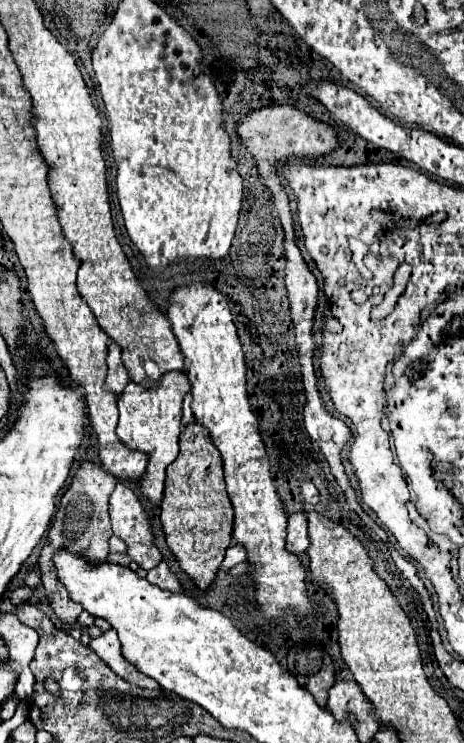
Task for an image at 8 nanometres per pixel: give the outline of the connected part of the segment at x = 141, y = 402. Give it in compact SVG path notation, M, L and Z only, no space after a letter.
M169 372L161 378L159 386L153 390L145 390L139 384L129 382L119 404L119 424L117 424L117 436L121 444L125 444L129 450L145 452L149 462L145 468L143 478L137 482L139 490L145 498L149 498L155 506L163 500L163 488L165 488L165 468L177 458L179 454L179 434L181 434L181 402L183 396L189 392L189 380L183 372Z

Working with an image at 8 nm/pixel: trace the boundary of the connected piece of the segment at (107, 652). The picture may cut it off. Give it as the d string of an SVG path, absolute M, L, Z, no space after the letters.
M107 630L99 638L93 638L89 642L89 648L123 680L131 684L139 684L141 688L159 688L159 684L153 678L147 678L145 674L137 672L137 668L133 668L133 664L129 664L121 656L121 646L117 644L117 634L113 630Z

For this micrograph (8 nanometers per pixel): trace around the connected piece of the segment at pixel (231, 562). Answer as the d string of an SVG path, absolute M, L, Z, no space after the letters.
M229 546L227 548L227 554L225 554L225 560L223 560L223 564L221 564L221 568L223 570L229 570L229 568L233 568L235 564L239 564L239 562L245 562L245 558L247 558L247 552L245 552L245 548L243 546Z

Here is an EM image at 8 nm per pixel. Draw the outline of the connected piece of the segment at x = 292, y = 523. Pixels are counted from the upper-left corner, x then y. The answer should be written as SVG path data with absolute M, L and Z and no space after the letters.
M303 512L291 514L289 524L287 524L287 550L293 554L303 554L309 548L309 538L307 538L307 516Z

